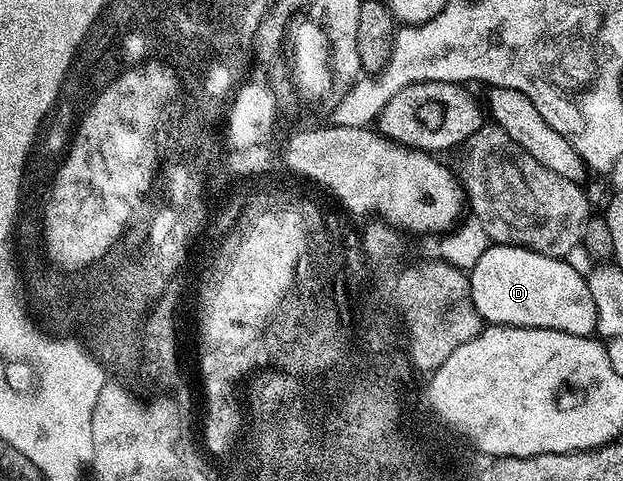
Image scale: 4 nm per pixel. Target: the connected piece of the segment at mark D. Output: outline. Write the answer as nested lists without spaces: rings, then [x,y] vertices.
[[[494,243],[468,272],[472,301],[479,315],[487,324],[500,327],[543,327],[573,335],[593,336],[598,325],[598,314],[596,301],[592,301],[592,293],[586,284],[587,276],[581,275],[572,264],[566,262],[570,261],[562,257],[545,255],[539,251],[530,251],[527,247]]]

